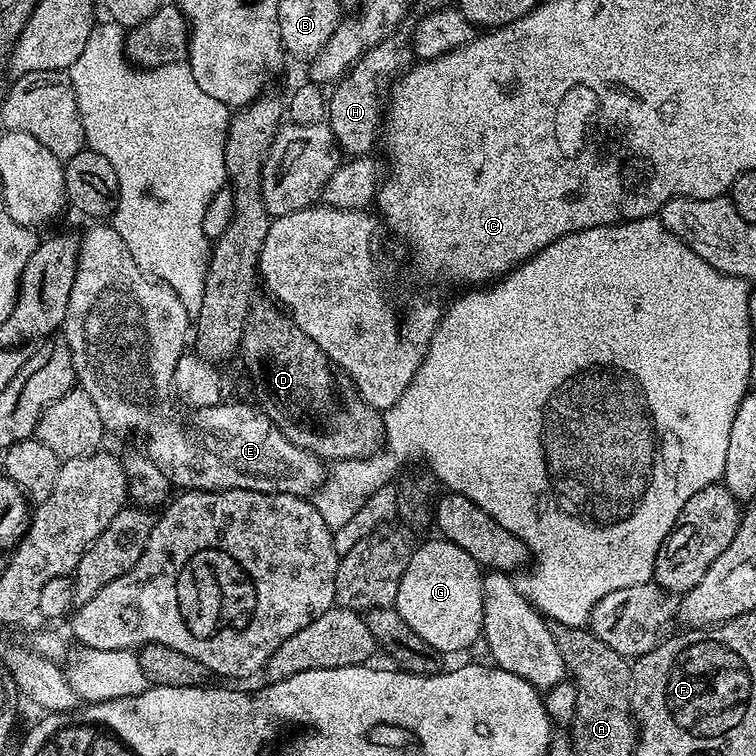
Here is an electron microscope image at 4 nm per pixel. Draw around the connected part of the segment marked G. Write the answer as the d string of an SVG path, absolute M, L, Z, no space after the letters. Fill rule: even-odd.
M435 538L428 540L413 549L410 562L407 564L406 573L399 582L398 596L393 607L404 622L423 641L434 646L437 652L460 652L470 647L476 640L479 641L484 627L484 615L482 614L482 570L477 561L462 550L460 546L454 545L449 540Z

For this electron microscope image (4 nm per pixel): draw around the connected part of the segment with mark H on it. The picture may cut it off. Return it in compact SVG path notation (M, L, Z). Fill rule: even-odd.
M397 34L378 42L363 53L360 61L349 67L346 75L331 89L327 97L326 123L336 138L336 147L345 157L355 158L369 155L372 147L382 136L382 117L386 111L385 101L380 100L380 79L383 76L399 77L408 71L414 60L409 41Z

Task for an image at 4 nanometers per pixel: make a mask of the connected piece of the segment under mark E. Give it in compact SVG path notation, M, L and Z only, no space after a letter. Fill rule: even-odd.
M92 222L88 229L85 230L84 236L79 237L80 253L78 254L78 262L76 263L76 273L74 274L74 287L70 290L70 298L68 299L68 309L66 310L66 318L64 319L64 327L62 329L63 343L68 345L70 354L72 355L72 371L74 380L78 387L86 394L90 394L90 398L94 401L94 407L98 409L98 418L102 418L105 429L109 433L112 432L141 432L142 435L148 436L148 444L152 447L151 455L154 457L161 470L168 476L169 481L173 485L177 484L177 489L191 490L194 492L221 492L222 490L230 490L231 488L241 488L242 490L258 490L259 492L277 492L278 494L290 494L291 496L311 497L316 489L324 483L326 475L325 467L322 465L320 457L310 454L306 450L302 450L298 446L294 446L294 442L290 442L283 434L274 426L274 422L259 407L251 408L248 404L228 404L229 402L221 402L214 408L198 408L195 409L194 416L197 420L180 421L176 416L168 416L167 400L168 392L173 391L172 379L174 378L174 370L178 366L178 358L185 355L184 339L190 336L190 312L189 309L182 306L182 302L178 298L178 294L174 294L174 290L169 284L159 283L148 277L138 266L138 262L134 262L134 258L130 254L130 250L126 250L126 242L122 242L122 234L118 234L118 230L108 222Z

